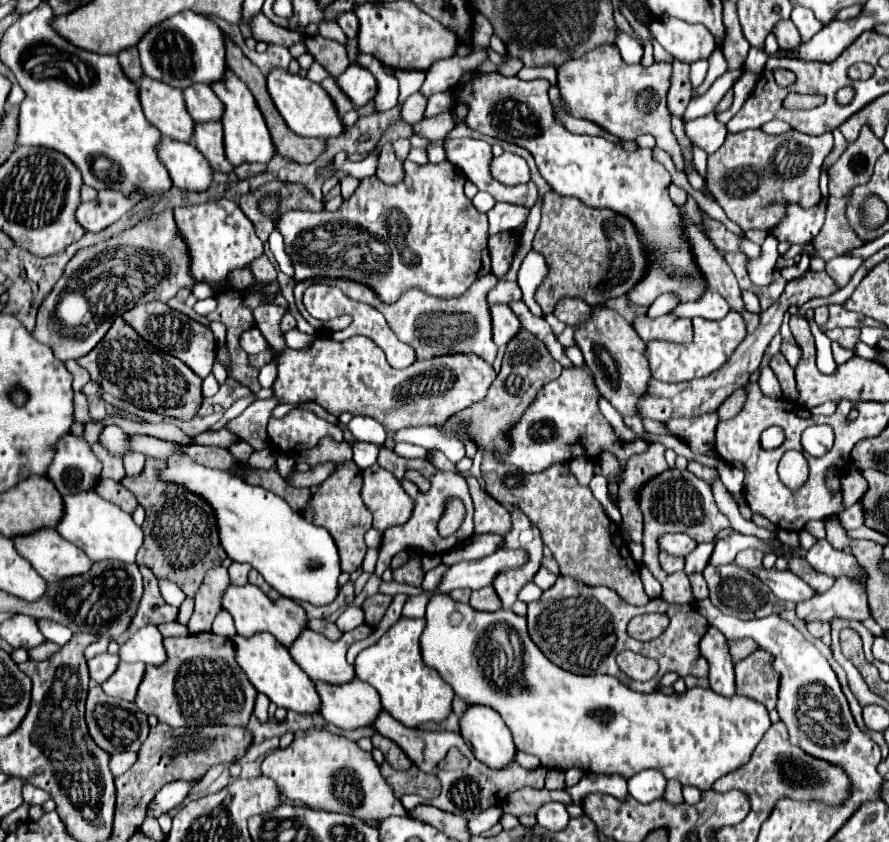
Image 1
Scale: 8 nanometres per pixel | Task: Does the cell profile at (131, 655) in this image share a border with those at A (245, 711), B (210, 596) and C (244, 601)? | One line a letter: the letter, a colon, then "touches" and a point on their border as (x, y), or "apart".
A: touches (166, 656)
B: apart
C: apart

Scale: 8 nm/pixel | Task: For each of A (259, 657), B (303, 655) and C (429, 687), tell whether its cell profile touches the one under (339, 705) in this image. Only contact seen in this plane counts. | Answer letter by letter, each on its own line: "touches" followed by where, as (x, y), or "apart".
A: touches (319, 697)
B: touches (334, 684)
C: touches (374, 689)

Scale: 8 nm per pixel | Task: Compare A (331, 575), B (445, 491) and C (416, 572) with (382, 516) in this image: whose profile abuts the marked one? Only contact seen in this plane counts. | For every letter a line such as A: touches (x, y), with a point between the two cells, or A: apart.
A: apart
B: touches (404, 491)
C: apart

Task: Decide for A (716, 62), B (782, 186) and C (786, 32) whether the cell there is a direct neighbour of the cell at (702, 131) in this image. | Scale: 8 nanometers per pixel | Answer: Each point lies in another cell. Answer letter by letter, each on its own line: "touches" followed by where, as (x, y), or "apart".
A: apart
B: touches (720, 146)
C: apart

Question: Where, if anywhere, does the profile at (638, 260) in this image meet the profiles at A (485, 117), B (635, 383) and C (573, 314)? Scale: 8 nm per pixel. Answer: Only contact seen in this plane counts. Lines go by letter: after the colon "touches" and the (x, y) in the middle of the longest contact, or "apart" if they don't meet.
A: touches (623, 218)
B: touches (613, 310)
C: touches (573, 298)

